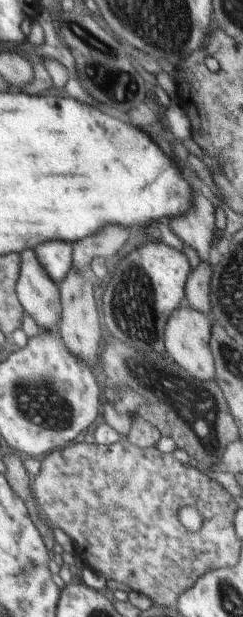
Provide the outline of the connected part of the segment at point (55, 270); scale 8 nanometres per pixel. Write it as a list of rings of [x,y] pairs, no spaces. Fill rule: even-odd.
[[[50,242],[42,244],[35,249],[38,254],[38,260],[46,268],[46,272],[54,278],[57,285],[68,276],[74,264],[74,248],[72,244],[66,242]]]

